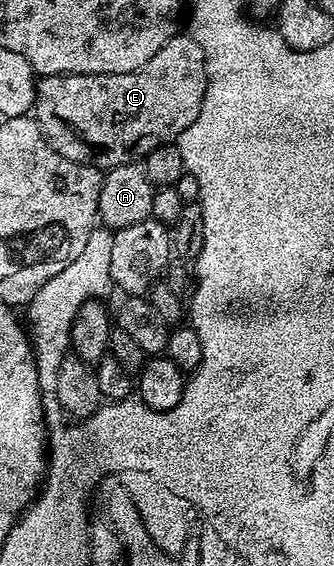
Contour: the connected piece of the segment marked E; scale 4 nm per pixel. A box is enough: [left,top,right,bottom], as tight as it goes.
[33,35,209,167]

